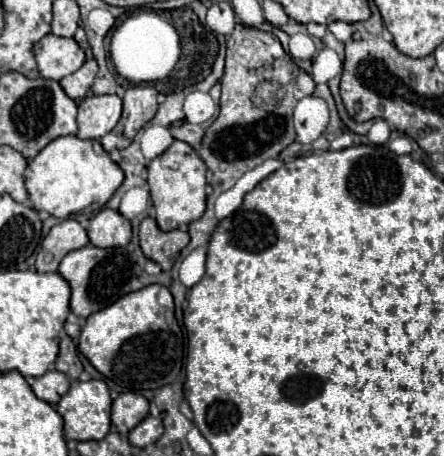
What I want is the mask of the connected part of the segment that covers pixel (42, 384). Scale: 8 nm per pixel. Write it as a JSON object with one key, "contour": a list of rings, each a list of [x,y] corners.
{"contour":[[[50,370],[50,372],[34,378],[34,382],[32,382],[34,394],[40,400],[44,400],[44,402],[48,402],[52,406],[56,406],[60,402],[60,398],[68,392],[68,388],[70,388],[68,376],[58,372],[58,370]]]}

